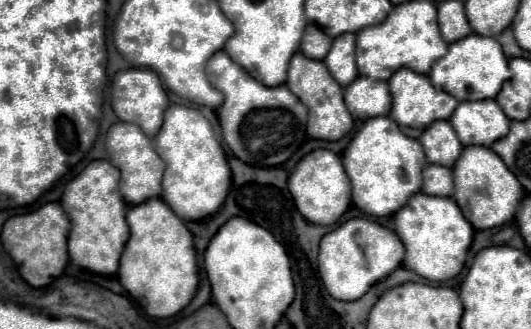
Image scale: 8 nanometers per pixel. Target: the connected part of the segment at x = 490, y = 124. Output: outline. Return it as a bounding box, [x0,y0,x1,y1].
[449,100,509,146]

